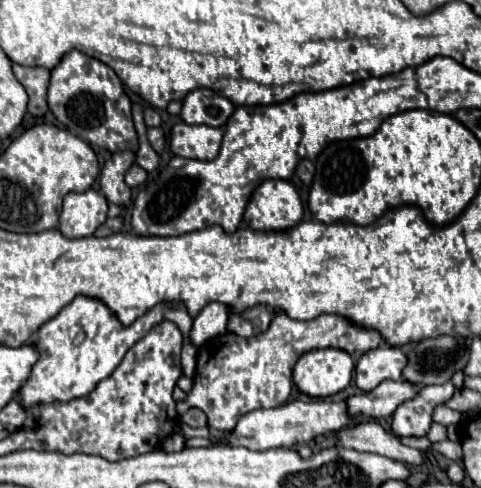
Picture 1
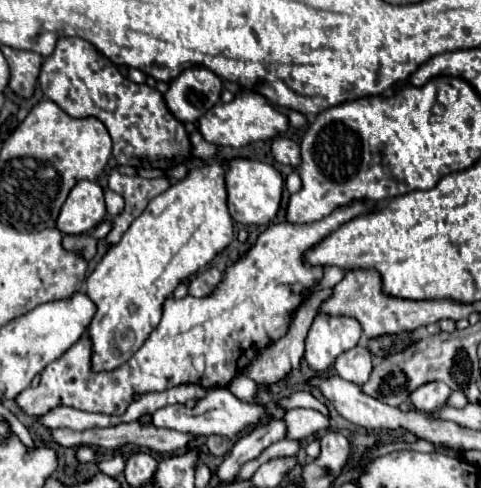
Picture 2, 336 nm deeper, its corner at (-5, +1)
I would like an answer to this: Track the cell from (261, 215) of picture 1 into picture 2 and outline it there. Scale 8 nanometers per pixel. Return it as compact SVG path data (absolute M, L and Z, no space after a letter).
M235 157L225 163L227 167L227 203L231 217L241 225L269 225L281 207L281 195L285 181L281 173L267 163L255 159Z

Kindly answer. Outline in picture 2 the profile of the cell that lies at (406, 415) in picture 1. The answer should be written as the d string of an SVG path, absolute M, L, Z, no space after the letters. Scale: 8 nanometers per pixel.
M435 381L433 385L423 385L421 389L411 393L411 401L417 411L437 413L443 405L447 405L447 399L451 395L451 389L447 385L441 385Z

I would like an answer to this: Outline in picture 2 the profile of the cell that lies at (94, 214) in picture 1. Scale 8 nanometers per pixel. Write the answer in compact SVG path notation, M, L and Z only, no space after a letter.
M79 181L57 217L57 229L61 233L91 233L105 217L103 189L95 181Z

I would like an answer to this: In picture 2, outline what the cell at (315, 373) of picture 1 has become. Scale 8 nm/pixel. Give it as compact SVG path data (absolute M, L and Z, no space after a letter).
M317 315L305 339L305 361L317 371L325 373L335 359L353 349L361 339L361 325L351 317Z

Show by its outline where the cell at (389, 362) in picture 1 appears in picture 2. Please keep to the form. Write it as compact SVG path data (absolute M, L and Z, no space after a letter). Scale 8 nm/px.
M357 345L345 351L341 357L337 357L335 369L337 369L337 375L341 375L345 381L351 381L363 387L365 381L369 381L369 375L373 371L371 351L367 347Z

